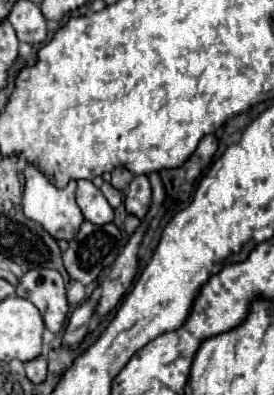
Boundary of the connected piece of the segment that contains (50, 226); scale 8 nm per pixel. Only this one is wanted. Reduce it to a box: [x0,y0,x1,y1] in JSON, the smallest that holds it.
[23,165,83,241]

